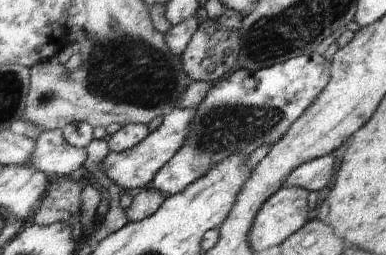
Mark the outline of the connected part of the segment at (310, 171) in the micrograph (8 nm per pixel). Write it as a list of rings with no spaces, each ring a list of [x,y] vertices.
[[[331,154],[302,163],[289,173],[282,185],[299,186],[308,192],[319,191],[329,183],[329,179],[333,175],[333,163],[335,163],[335,159]]]

